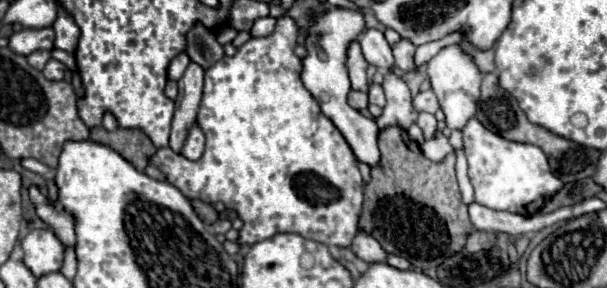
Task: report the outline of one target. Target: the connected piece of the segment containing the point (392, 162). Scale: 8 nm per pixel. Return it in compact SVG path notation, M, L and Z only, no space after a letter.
M396 126L382 130L378 136L378 144L382 152L382 168L372 168L372 182L364 188L364 208L358 226L366 234L374 236L386 252L404 256L406 260L410 260L412 266L418 266L420 270L436 268L444 262L444 258L460 252L466 244L468 234L474 230L468 216L468 206L462 202L462 194L454 172L456 156L446 156L438 164L430 162L420 152L420 146L408 136L408 132Z

